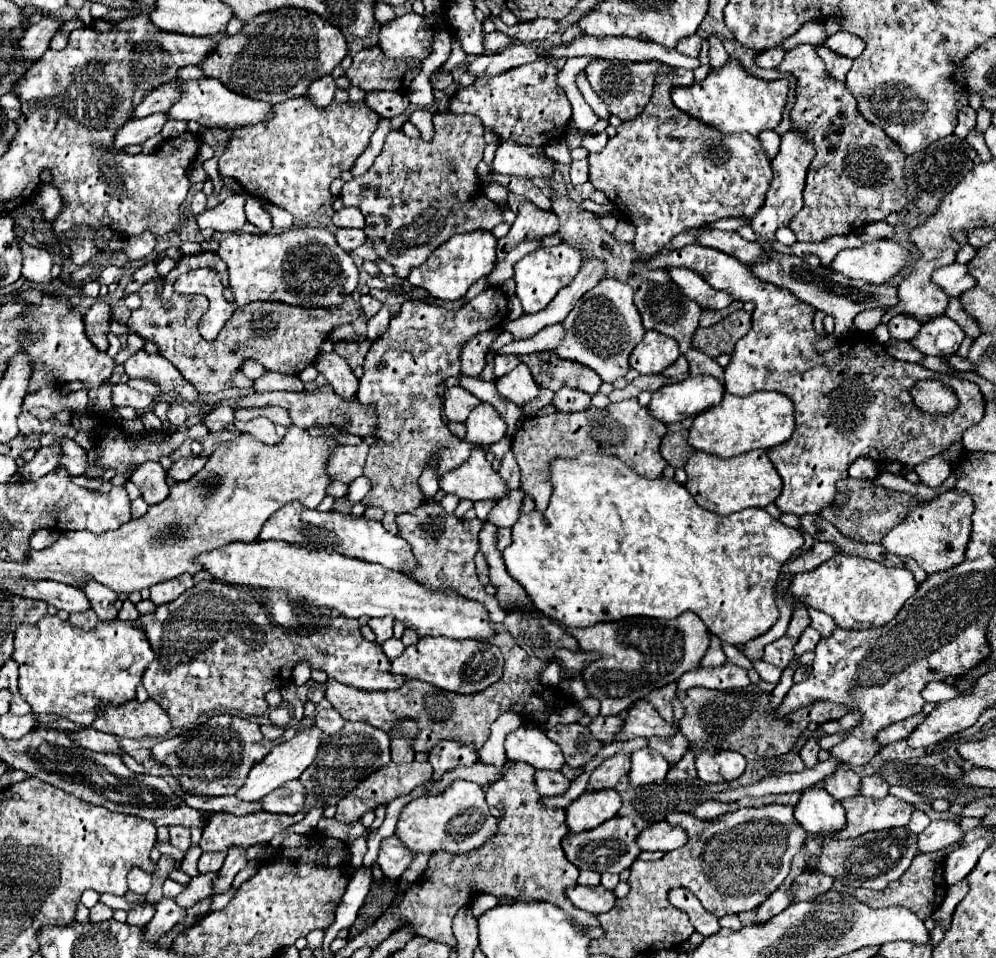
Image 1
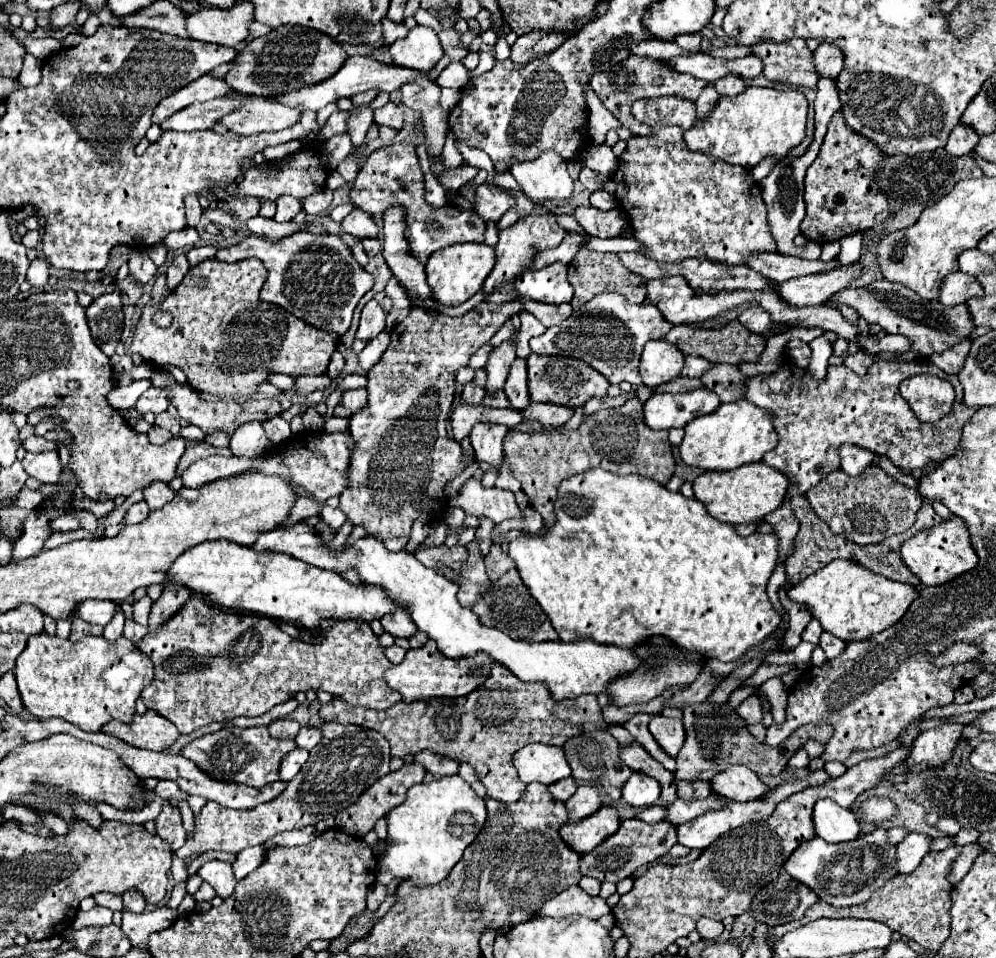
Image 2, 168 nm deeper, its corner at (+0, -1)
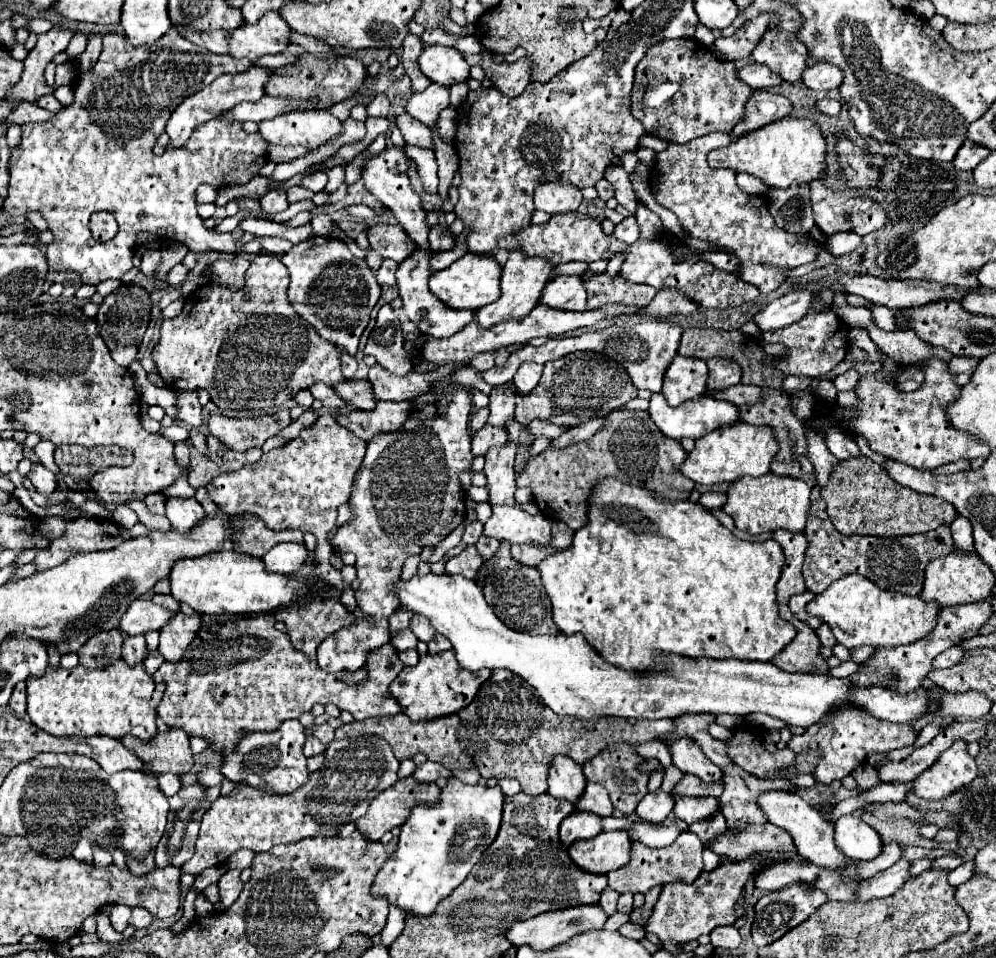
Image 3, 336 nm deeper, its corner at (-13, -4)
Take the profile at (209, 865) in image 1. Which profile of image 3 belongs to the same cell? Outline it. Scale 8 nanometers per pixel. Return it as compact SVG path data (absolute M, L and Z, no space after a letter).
M228 870L220 882L218 882L218 888L220 888L220 904L222 908L230 908L234 904L234 900L240 896L242 892L242 880L240 880L240 870Z

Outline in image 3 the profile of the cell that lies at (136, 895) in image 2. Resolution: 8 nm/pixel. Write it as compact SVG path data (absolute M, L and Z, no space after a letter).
M134 908L132 910L132 918L130 918L130 926L134 926L136 930L146 930L150 924L152 924L152 916L150 912L142 910L142 908Z

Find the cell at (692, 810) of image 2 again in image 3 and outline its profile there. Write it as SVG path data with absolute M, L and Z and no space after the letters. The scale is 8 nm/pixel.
M636 820L628 830L630 840L638 840L642 844L646 844L648 848L664 848L670 846L678 834L682 832L682 828L678 826L662 826L662 824L646 824L644 820Z

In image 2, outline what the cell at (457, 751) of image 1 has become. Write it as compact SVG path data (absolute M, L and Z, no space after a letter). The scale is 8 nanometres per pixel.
M421 751L415 755L415 763L421 763L435 779L443 779L447 775L457 775L459 773L459 761L453 761L451 757L437 755L433 751Z

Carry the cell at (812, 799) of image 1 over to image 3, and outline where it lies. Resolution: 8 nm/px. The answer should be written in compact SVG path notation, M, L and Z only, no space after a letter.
M852 814L842 816L834 824L834 830L838 848L854 860L872 860L882 852L882 840L878 832L862 818L856 818Z

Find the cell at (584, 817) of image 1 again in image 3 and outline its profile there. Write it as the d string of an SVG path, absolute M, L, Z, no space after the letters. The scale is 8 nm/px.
M622 830L600 832L590 840L574 844L568 854L580 870L590 874L608 874L630 862L630 844L630 838Z

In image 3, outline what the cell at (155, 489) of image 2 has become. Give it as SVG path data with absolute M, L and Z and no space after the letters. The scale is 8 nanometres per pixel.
M168 498L166 516L172 524L172 530L190 532L192 526L196 526L198 522L202 522L202 518L206 518L206 512L200 506L200 502L194 500L194 498L190 498L190 500Z

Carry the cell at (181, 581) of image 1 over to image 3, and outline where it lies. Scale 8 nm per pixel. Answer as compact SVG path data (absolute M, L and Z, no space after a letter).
M178 614L166 628L160 632L160 654L166 662L180 662L184 658L186 648L192 644L200 630L200 614L186 616Z

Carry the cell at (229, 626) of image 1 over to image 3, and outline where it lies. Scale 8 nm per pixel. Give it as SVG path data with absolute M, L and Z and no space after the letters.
M262 614L220 626L214 624L206 630L200 630L186 650L184 660L180 660L178 664L162 664L154 674L154 682L166 684L164 698L158 706L158 716L170 728L180 728L188 736L204 738L208 742L208 750L218 750L222 756L228 756L236 750L238 742L246 734L274 732L284 720L300 718L304 712L310 712L314 704L334 704L340 710L348 710L356 720L398 714L398 704L390 700L388 686L390 680L394 680L394 676L398 676L398 672L404 668L404 664L390 644L384 644L382 648L370 652L366 660L368 674L362 686L354 688L348 684L332 684L332 674L322 672L316 662L306 660L306 656L302 656L302 652L298 652L290 644L290 638L274 628L274 622L274 614Z

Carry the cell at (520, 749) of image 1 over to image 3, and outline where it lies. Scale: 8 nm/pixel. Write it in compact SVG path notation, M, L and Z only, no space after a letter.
M556 756L554 764L550 766L550 772L548 772L548 794L556 800L568 800L576 806L584 794L584 788L586 788L586 778L582 776L582 768L566 756Z

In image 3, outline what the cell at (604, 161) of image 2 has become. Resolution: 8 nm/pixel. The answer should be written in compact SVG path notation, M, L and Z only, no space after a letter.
M610 166L606 170L606 176L604 178L612 184L614 196L618 200L618 204L622 204L626 210L634 212L636 210L636 204L638 204L638 198L634 194L632 182L630 182L630 176L626 174L626 170L622 166Z

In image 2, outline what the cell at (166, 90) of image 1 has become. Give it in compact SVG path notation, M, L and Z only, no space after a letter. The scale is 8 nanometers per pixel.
M203 75L197 81L191 81L189 85L177 89L169 97L165 97L155 107L153 123L159 123L161 119L169 117L171 113L177 113L177 111L185 109L187 105L191 105L195 101L209 101L209 99L215 99L215 97L223 97L229 91L231 91L231 87L225 85L223 79L215 79L215 77L209 77L209 75Z

